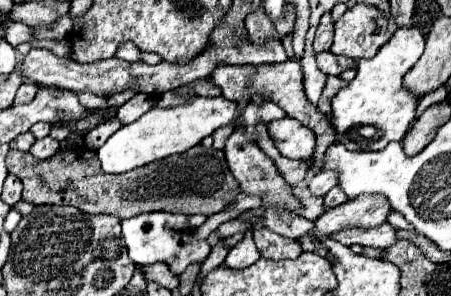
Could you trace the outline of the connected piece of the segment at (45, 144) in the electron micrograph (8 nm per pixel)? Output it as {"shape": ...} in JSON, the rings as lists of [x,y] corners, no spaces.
{"shape":[[[47,136],[47,138],[37,140],[37,142],[31,146],[29,152],[31,152],[33,156],[39,156],[39,158],[49,158],[49,156],[53,156],[57,150],[59,150],[59,142],[57,142],[55,138]]]}

